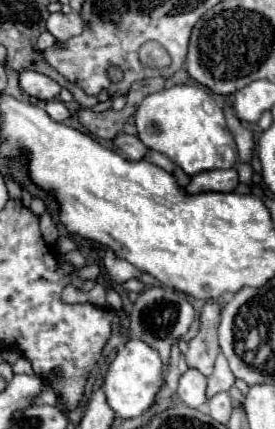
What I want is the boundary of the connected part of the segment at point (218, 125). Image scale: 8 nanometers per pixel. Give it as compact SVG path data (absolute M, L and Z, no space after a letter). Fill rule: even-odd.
M185 84L149 94L135 112L135 126L147 148L169 156L189 176L215 168L233 168L237 162L235 140L227 130L223 108L201 86Z

